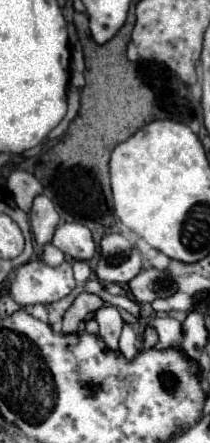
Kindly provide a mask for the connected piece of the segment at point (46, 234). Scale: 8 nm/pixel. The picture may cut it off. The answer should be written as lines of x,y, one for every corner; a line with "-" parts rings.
39,195
33,201
33,209
31,209
29,217
31,217
33,239
39,247
43,247
45,243
49,243
53,239
53,233
59,225
59,213
55,211
55,207
47,195

